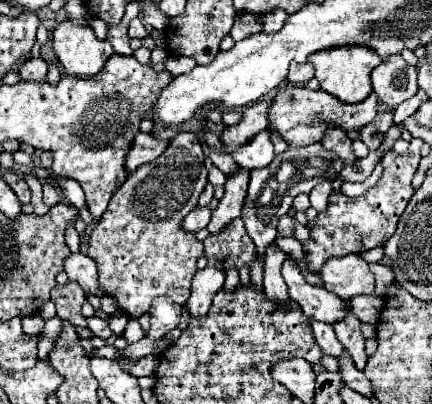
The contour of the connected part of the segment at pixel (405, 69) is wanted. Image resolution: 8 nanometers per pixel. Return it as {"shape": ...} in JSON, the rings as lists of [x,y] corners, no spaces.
{"shape":[[[390,56],[372,70],[372,88],[378,100],[384,102],[388,110],[394,110],[400,102],[416,94],[416,76],[416,66],[406,64],[402,56]]]}

